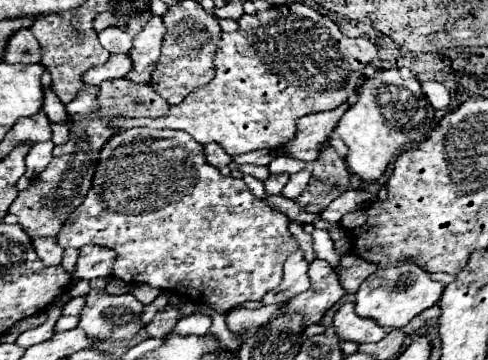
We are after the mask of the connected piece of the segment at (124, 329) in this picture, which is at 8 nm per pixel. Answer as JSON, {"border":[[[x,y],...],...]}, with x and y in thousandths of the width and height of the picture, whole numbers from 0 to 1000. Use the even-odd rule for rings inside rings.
{"border":[[[189,803],[164,881],[164,914],[193,947],[266,942],[287,919],[295,847],[275,819],[225,819],[217,803]]]}

